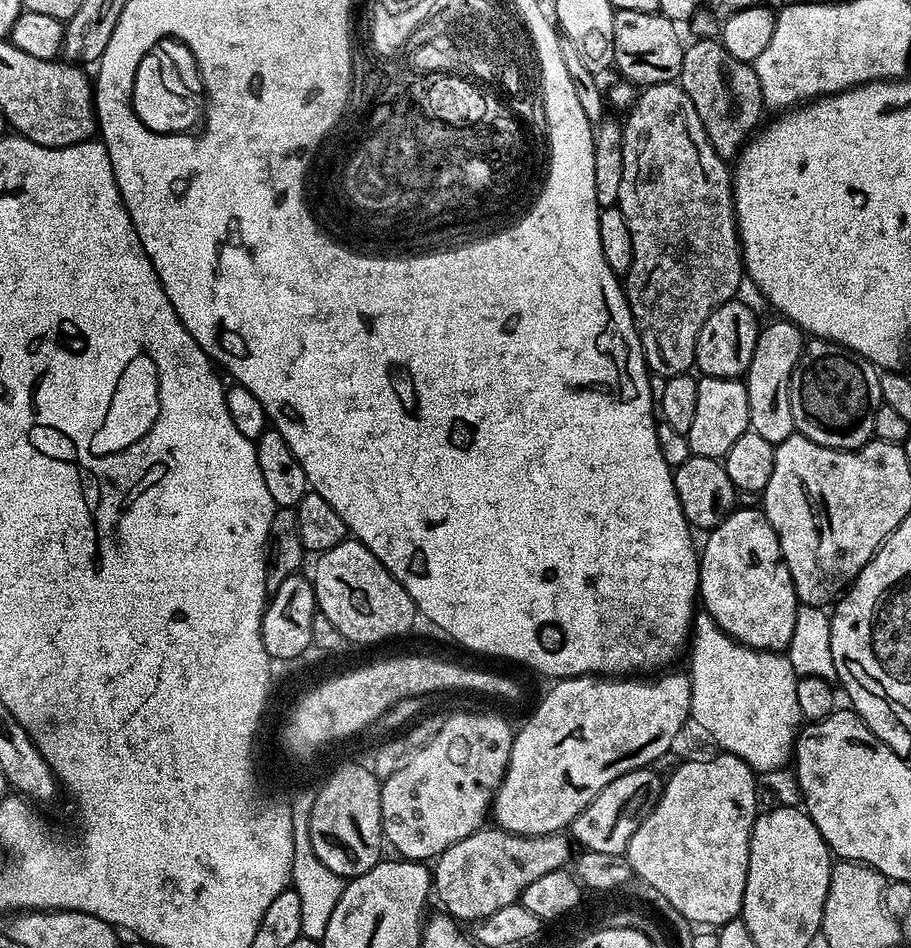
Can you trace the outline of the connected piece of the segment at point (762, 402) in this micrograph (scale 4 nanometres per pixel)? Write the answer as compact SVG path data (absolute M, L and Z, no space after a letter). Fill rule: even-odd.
M776 318L773 324L765 323L761 327L758 342L754 346L754 358L746 373L750 402L748 423L751 431L762 434L762 438L766 438L766 442L773 446L794 435L794 418L790 414L790 378L805 343L805 333L801 332L797 324Z

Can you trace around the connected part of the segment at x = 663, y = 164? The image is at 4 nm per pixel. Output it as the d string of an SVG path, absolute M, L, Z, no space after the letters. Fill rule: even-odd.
M679 83L651 84L637 95L635 104L627 113L628 121L623 121L624 149L622 150L622 186L618 189L616 204L626 218L626 226L630 226L630 242L634 242L634 258L630 262L630 270L622 280L624 296L628 299L628 308L632 312L632 321L636 324L636 333L640 336L640 345L644 351L644 362L649 373L660 375L660 378L677 376L688 372L696 363L696 343L698 334L710 318L710 314L718 306L733 299L740 288L740 279L745 279L744 259L740 257L740 235L736 233L736 211L732 201L732 173L729 165L714 152L710 139L703 129L702 120L687 94Z

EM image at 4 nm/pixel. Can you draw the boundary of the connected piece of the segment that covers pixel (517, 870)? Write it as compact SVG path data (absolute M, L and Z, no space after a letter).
M481 826L474 834L454 842L434 860L435 899L437 896L444 903L443 911L460 922L484 920L494 910L517 903L530 882L542 878L542 874L561 871L574 856L567 835L519 836L499 826L488 827Z

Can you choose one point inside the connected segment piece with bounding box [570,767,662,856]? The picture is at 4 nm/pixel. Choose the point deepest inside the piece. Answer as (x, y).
(606, 826)

